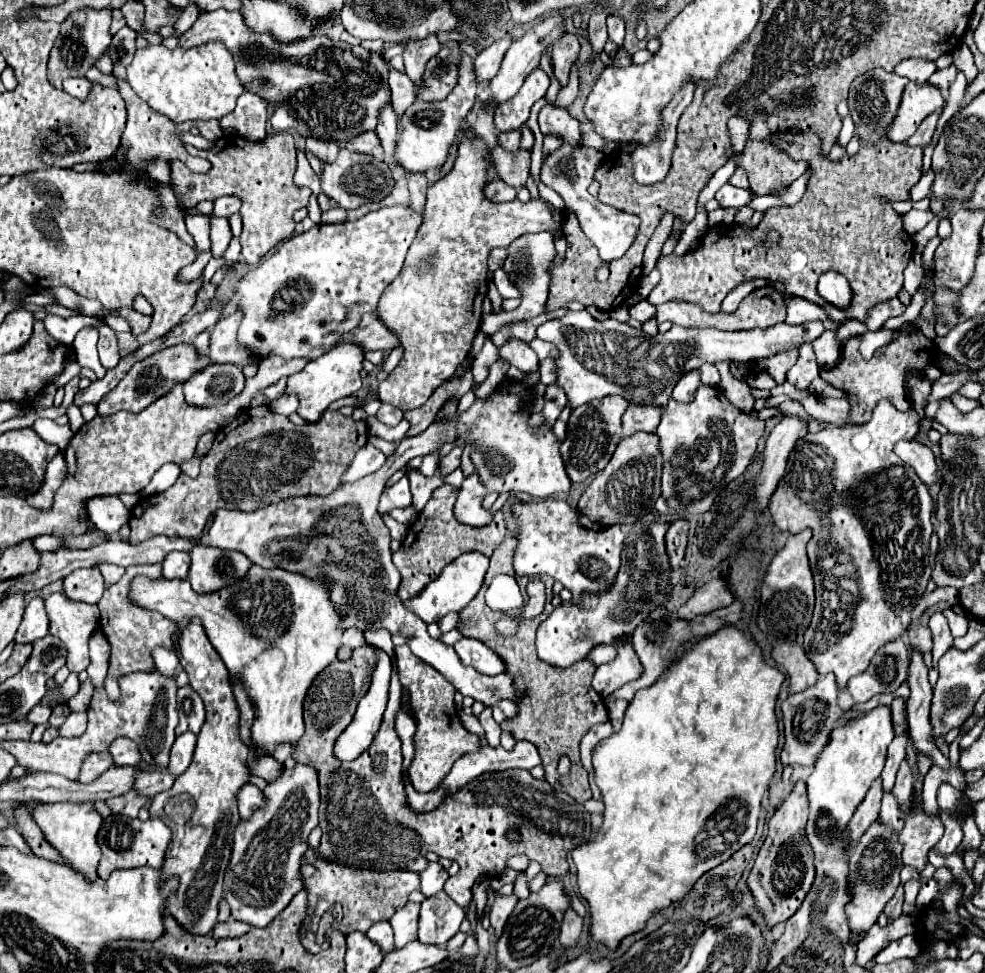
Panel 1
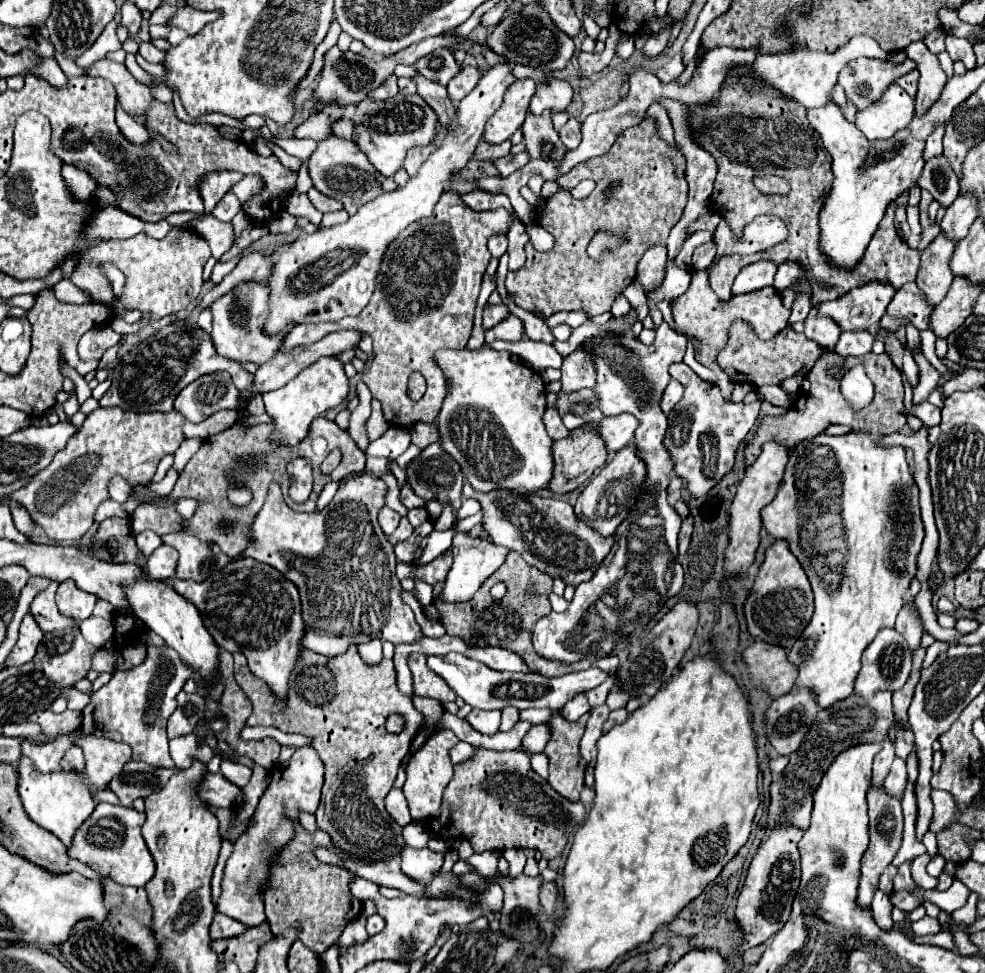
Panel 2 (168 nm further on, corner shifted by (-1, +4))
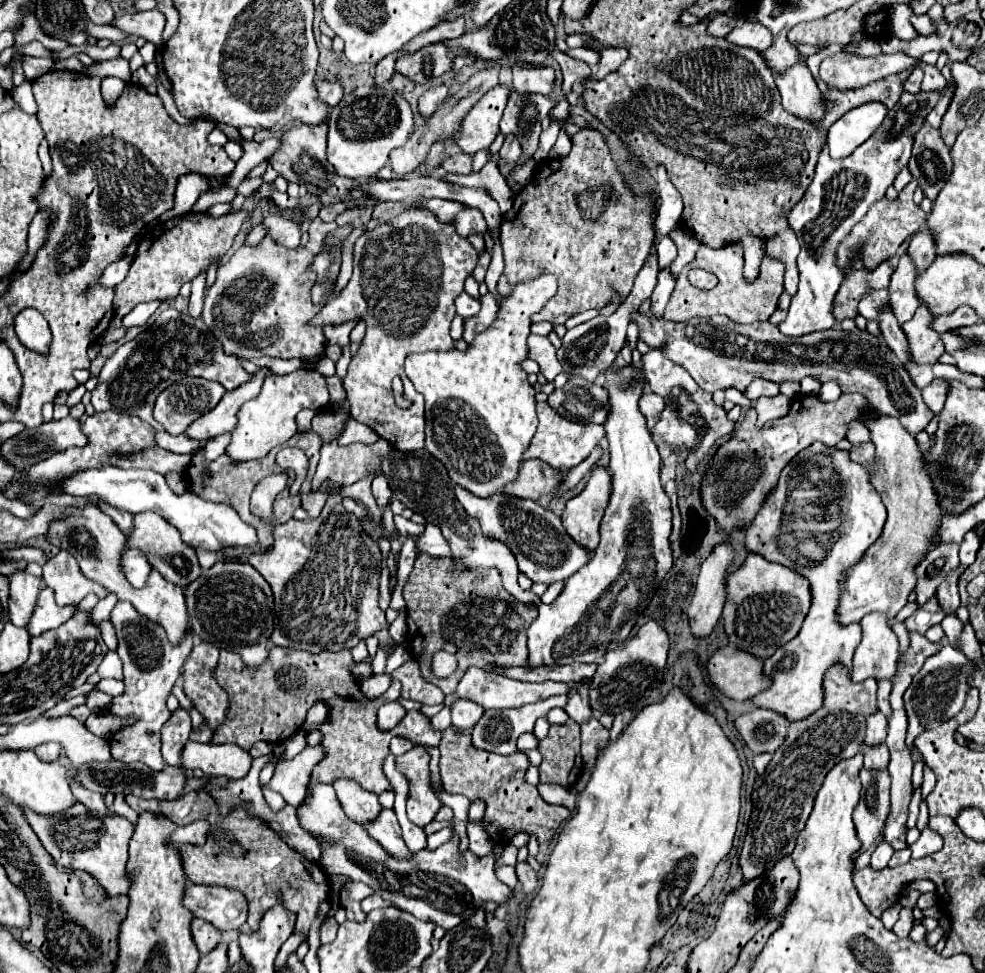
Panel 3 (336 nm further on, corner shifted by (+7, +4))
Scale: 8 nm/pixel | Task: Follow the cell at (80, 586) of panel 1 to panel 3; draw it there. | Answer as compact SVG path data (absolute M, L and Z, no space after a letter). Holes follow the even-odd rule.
M44 587L38 597L36 613L32 615L32 621L28 623L28 631L32 637L42 635L44 631L56 629L58 625L68 621L74 613L76 613L76 605L64 605L64 607L58 605L54 599L54 591L50 587Z

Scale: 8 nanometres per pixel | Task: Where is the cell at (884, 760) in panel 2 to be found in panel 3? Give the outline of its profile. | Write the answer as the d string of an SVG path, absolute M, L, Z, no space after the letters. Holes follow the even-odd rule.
M878 711L874 713L870 719L868 719L868 729L866 729L866 745L868 747L874 747L874 745L882 745L884 743L884 737L886 737L886 731L888 731L888 721L886 717Z

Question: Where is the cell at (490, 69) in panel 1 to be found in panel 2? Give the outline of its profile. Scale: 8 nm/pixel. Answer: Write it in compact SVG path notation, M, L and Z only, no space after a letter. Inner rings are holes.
M462 67L460 73L456 77L452 77L452 81L446 85L448 97L452 97L452 103L458 103L464 95L468 95L476 87L476 83L480 81L480 77L482 77L480 69Z

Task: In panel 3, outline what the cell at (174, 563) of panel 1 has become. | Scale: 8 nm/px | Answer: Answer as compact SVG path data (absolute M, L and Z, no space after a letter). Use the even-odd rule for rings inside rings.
M128 549L128 553L124 553L124 571L128 581L134 587L142 587L148 581L148 575L154 571L152 563L148 561L146 553L140 549Z

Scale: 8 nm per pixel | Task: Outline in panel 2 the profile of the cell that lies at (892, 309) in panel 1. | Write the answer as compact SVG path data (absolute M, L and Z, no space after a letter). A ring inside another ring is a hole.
M870 281L862 287L850 289L836 301L820 303L820 315L832 317L842 331L874 329L886 313L886 305L894 293L896 291L888 281Z

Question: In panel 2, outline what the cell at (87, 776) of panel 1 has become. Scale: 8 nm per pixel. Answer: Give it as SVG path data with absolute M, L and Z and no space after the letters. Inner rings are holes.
M76 745L72 749L68 749L68 753L64 753L64 757L62 757L62 769L66 769L66 771L72 771L72 769L82 771L84 769L82 749L78 749Z

